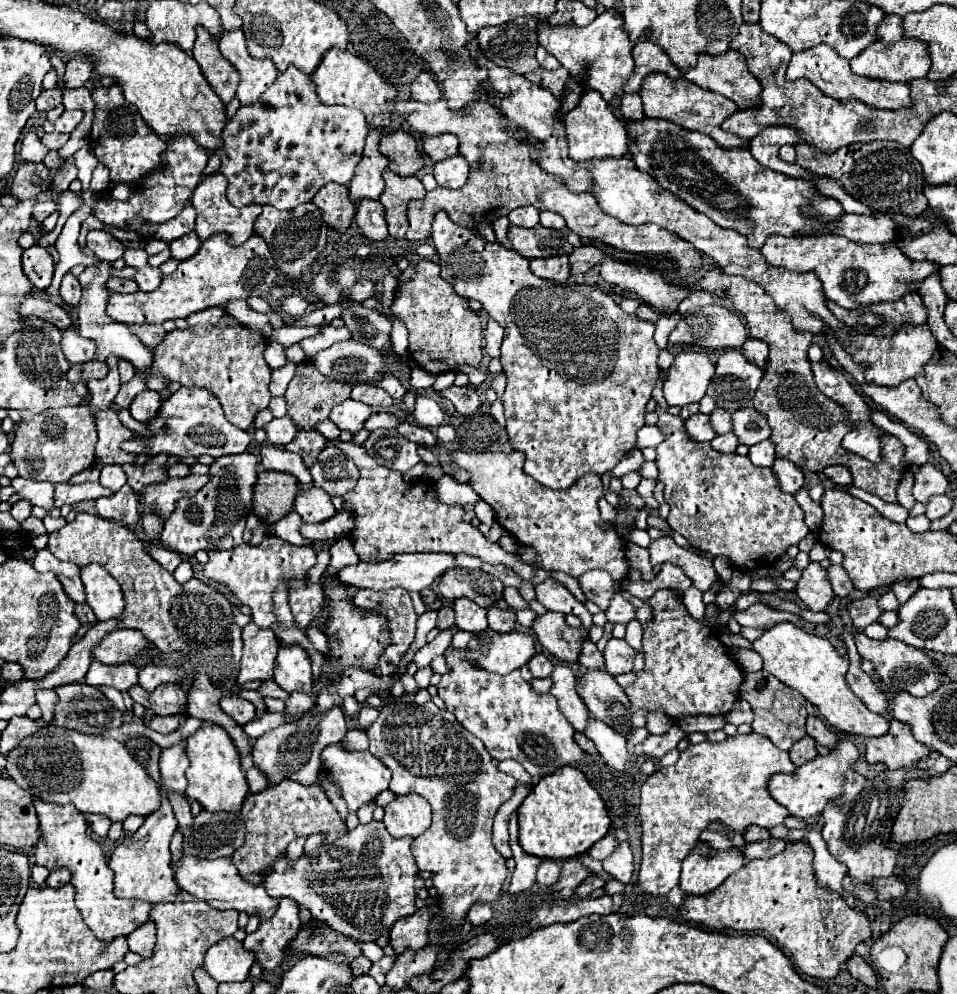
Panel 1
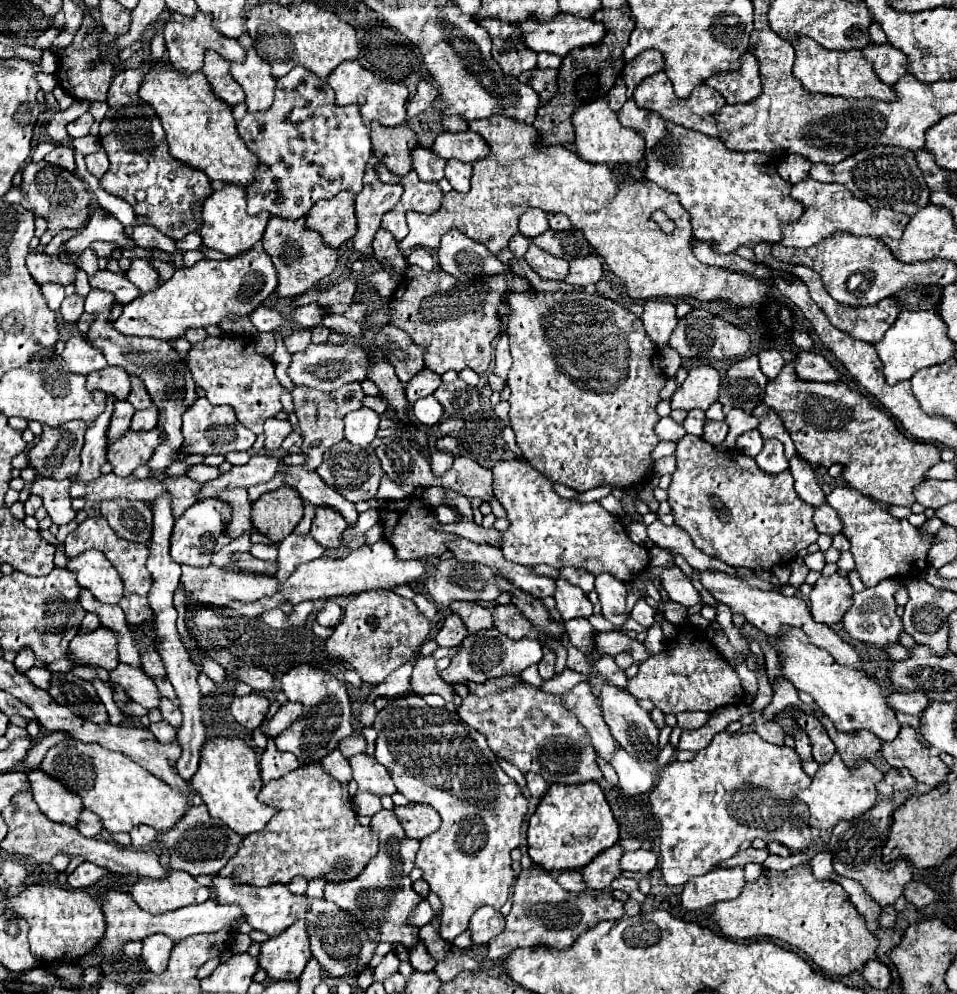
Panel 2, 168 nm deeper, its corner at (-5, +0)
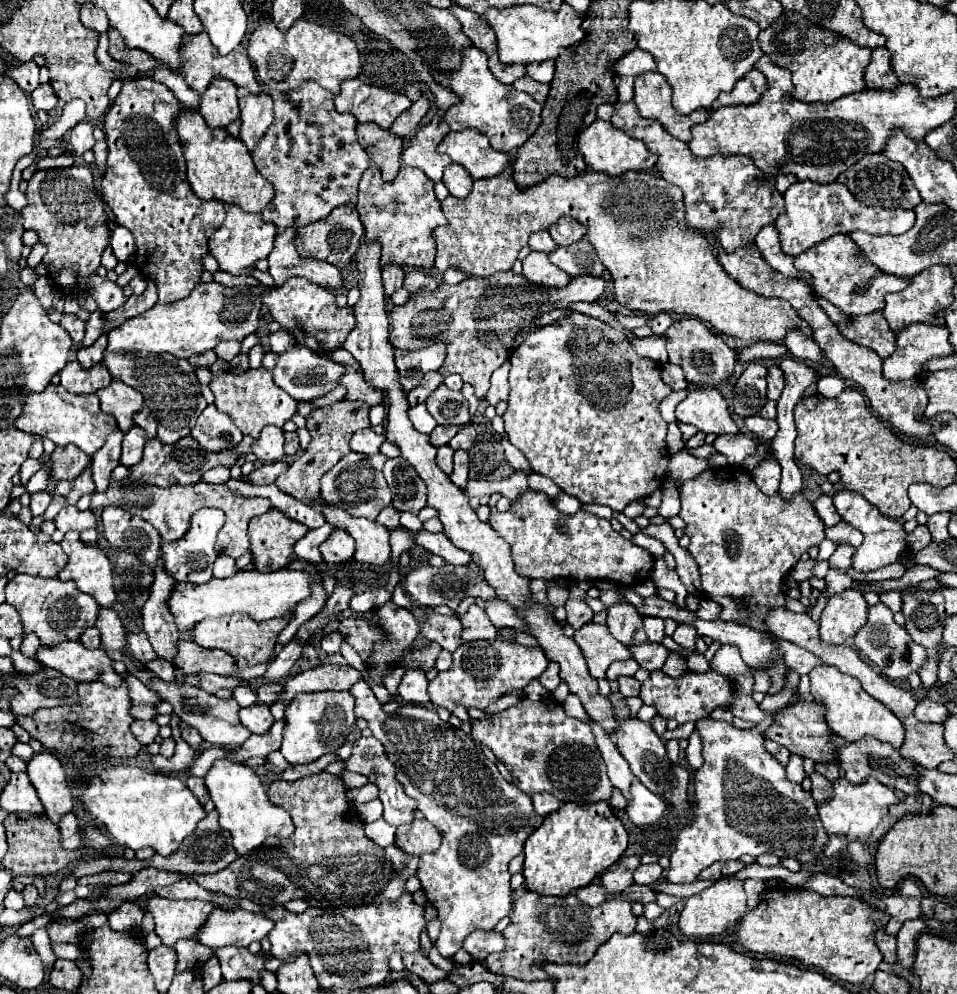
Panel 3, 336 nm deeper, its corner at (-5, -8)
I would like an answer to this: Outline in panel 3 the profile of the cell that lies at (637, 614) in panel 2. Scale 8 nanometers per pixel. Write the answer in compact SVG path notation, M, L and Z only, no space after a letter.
M645 617L643 623L645 623L645 631L647 631L649 641L661 643L665 637L665 621L657 619L657 617Z

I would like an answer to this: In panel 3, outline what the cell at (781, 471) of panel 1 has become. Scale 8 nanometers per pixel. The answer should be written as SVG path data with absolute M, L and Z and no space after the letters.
M823 495L823 497L819 497L815 501L815 511L821 517L821 521L825 523L825 527L833 527L833 525L837 525L841 521L841 517L839 517L839 513L837 513L837 509L835 509L829 495Z

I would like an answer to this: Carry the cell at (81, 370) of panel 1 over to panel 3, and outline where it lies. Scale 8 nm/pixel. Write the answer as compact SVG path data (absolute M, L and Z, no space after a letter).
M113 381L107 389L99 389L97 397L101 401L101 411L113 415L123 433L135 425L133 415L143 409L143 395L121 381Z

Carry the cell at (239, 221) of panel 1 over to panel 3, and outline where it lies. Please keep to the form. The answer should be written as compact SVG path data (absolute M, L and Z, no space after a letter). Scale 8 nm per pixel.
M231 205L227 209L227 217L223 225L209 239L209 251L217 259L221 271L227 271L231 275L251 275L255 263L271 253L275 235L277 235L277 227L265 223L261 213L243 213L239 207Z

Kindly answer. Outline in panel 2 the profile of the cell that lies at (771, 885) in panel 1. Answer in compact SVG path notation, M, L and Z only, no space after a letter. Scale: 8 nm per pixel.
M805 861L787 871L765 869L753 883L745 883L739 897L715 903L711 919L733 939L773 937L801 951L829 975L849 975L873 959L879 945L867 931L865 917L853 907L839 883L817 881Z

